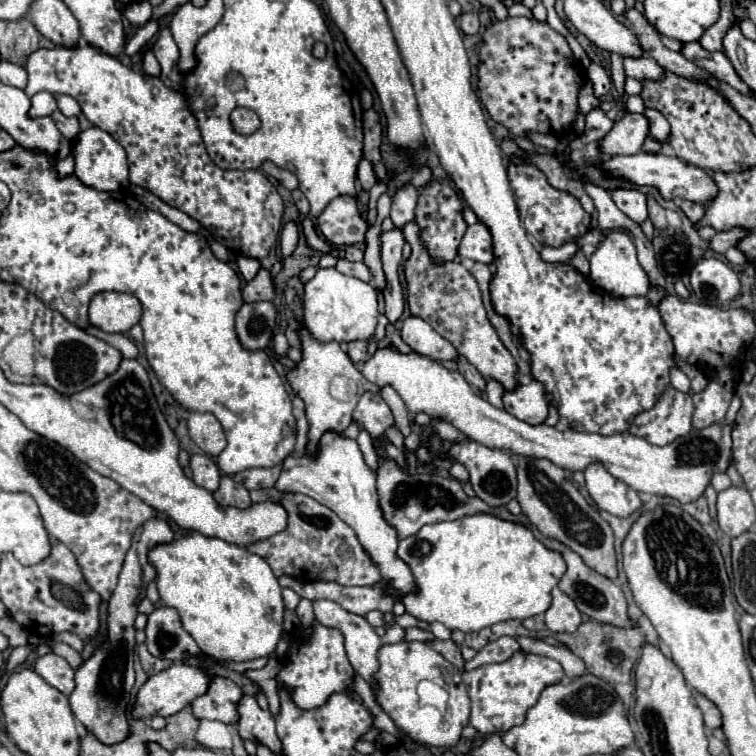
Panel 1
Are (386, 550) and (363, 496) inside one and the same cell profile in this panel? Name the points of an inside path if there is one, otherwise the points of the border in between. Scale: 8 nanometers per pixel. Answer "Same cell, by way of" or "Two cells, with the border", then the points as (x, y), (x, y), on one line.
Same cell, by way of (368, 522)

